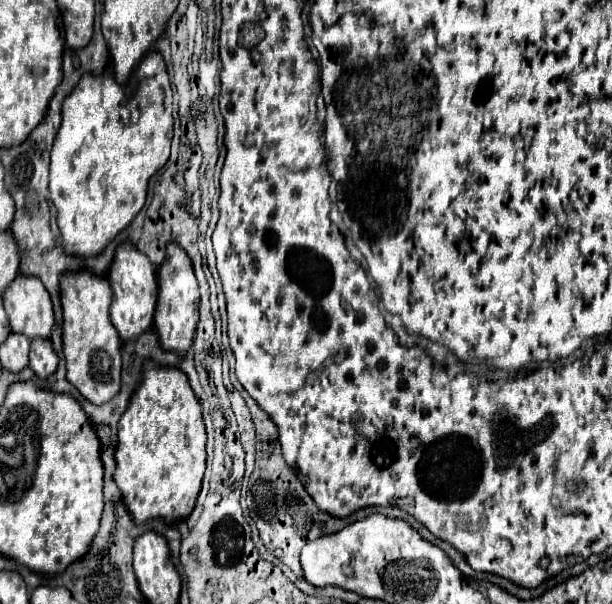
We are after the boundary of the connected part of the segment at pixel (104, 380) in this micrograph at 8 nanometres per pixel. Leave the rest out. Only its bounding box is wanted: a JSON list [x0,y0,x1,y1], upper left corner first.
[60,270,120,404]

